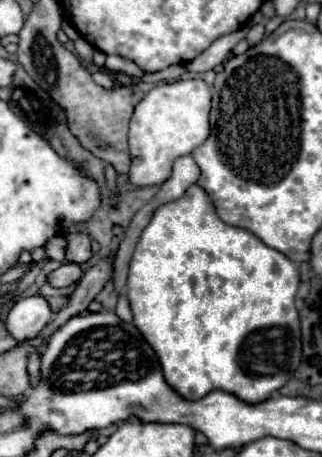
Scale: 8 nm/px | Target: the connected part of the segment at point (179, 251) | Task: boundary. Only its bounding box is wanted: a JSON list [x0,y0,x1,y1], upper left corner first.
[127,184,301,404]

